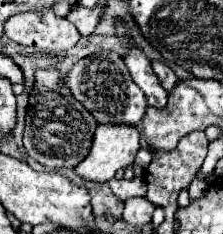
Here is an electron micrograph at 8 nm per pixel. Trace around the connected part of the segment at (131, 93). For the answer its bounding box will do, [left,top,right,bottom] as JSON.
[66,51,146,125]

